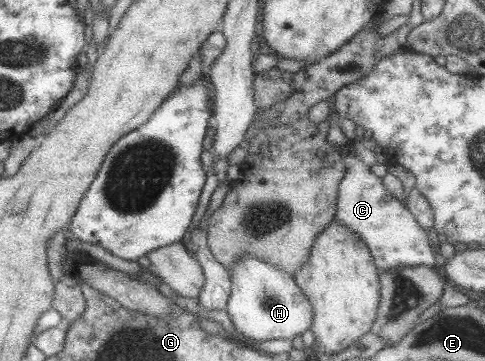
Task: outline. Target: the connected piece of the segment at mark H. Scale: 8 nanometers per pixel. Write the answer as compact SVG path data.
M252 254L242 256L234 264L232 296L227 308L236 329L245 337L259 342L301 336L313 326L316 316L313 303L305 297L304 289L297 284L292 273Z

